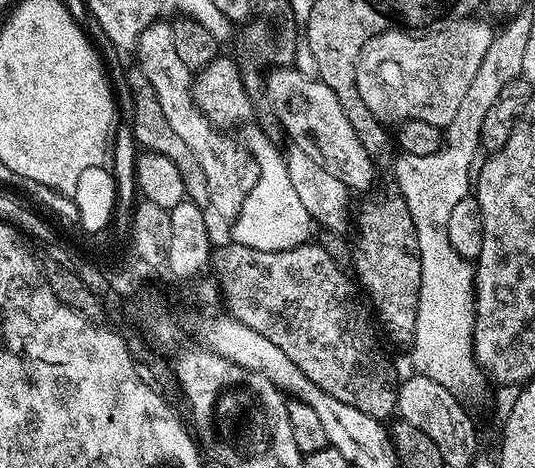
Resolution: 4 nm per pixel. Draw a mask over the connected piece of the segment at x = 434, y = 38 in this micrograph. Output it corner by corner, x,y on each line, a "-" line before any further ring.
477,18
460,19
426,33
414,33
404,29
384,31
367,41
357,62
357,84
359,97
363,97
363,105
367,105
373,116
386,125
398,125
414,119
445,129
454,120
458,106
466,96
471,81
475,79
495,36
495,28

